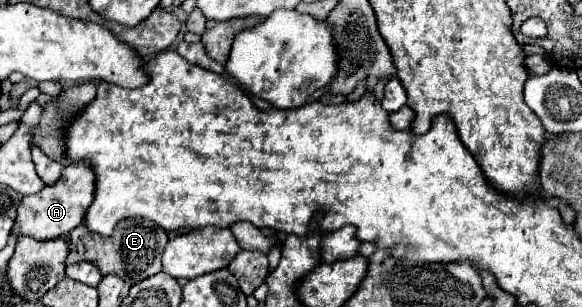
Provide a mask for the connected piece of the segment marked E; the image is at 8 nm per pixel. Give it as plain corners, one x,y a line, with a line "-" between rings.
140,218
120,220
116,224
112,236
108,236
108,238
96,236
82,222
80,226
76,226
70,232
70,254
68,254
66,264
76,264
76,262
86,260
86,262
92,262
104,276
116,274
116,276
122,276
124,280
136,284
148,276
162,272
160,256
162,256
162,248
166,246
166,242
168,242
166,232
152,220
140,220

